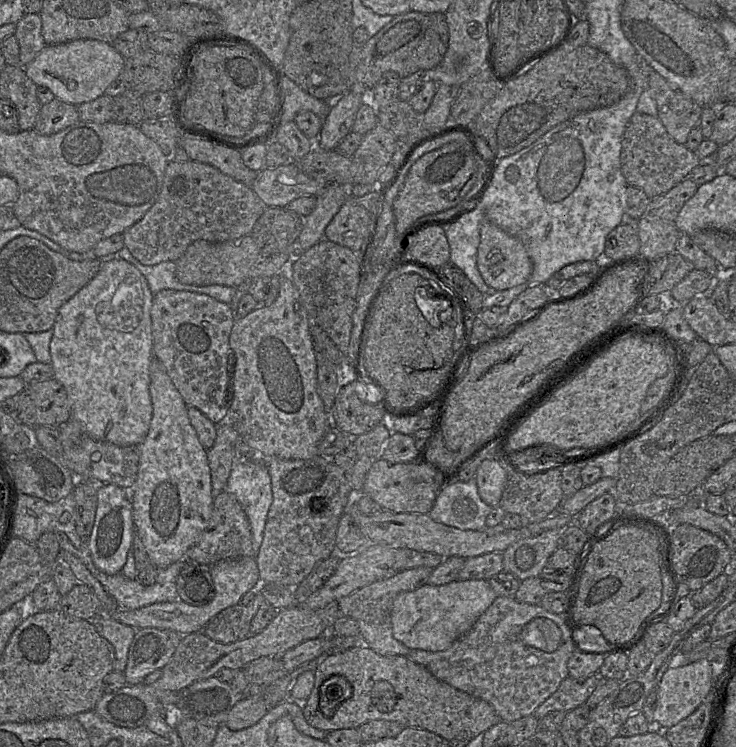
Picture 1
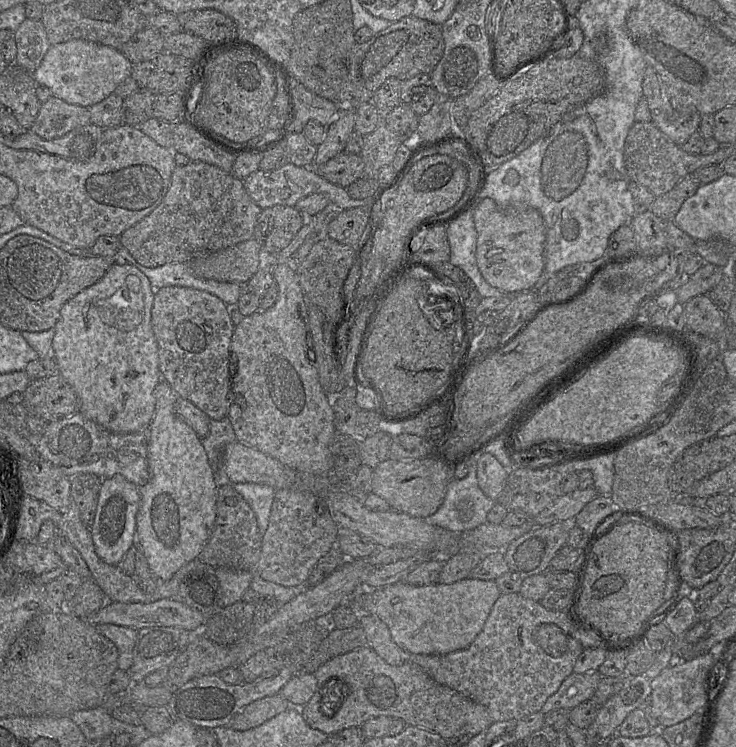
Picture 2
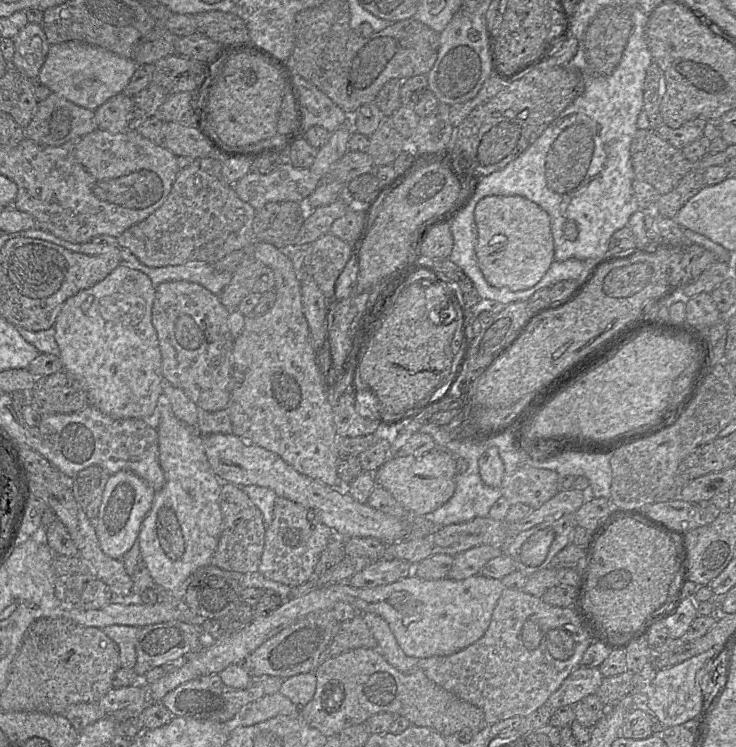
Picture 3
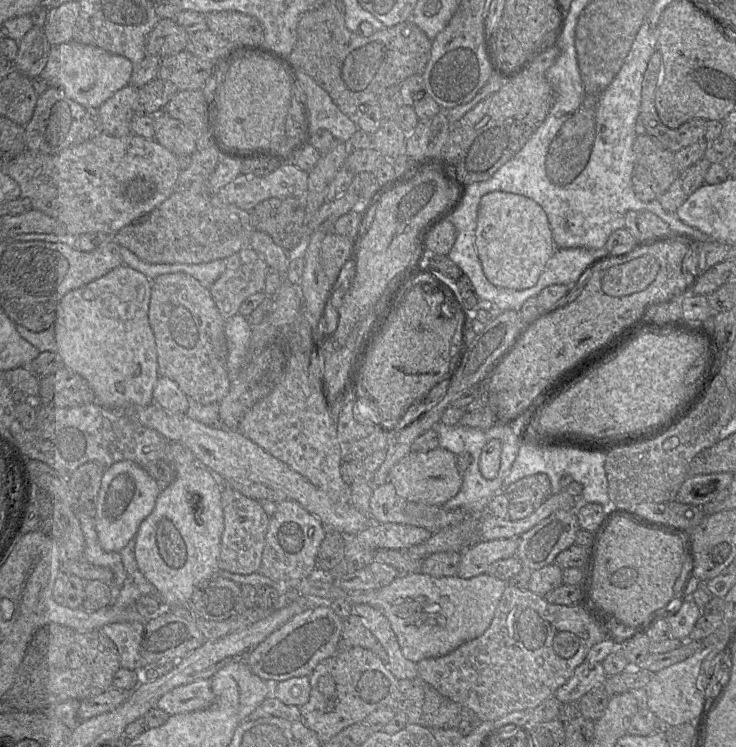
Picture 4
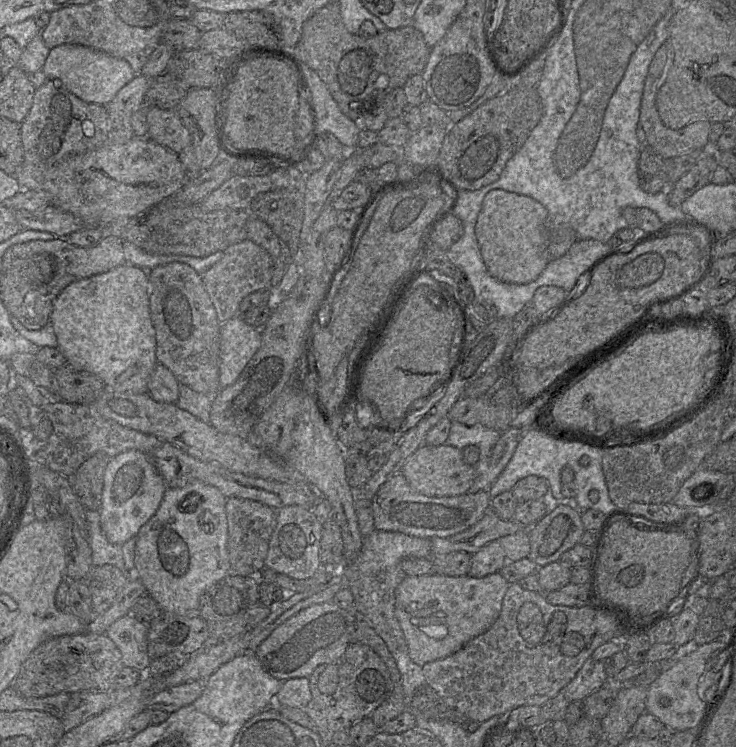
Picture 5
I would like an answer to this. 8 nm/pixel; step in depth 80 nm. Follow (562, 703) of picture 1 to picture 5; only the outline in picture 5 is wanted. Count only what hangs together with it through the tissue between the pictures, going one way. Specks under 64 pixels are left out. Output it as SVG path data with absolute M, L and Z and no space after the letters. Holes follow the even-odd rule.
M589 658L577 672L574 679L560 692L568 702L583 701L594 691L608 682L608 676L604 668L604 660Z

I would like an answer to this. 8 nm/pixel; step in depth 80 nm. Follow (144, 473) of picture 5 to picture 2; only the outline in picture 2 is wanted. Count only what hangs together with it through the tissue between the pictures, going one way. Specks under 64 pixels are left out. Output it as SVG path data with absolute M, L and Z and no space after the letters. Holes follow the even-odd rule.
M122 475L102 479L91 535L98 557L107 564L119 565L134 542L136 514L140 505L139 488Z

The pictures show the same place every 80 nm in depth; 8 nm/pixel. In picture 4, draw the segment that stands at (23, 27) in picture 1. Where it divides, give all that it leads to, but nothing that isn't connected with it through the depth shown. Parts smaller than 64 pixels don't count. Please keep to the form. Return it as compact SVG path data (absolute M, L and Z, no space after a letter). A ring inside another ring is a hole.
M33 26L18 42L14 68L28 78L39 76L46 66L50 50L44 28Z

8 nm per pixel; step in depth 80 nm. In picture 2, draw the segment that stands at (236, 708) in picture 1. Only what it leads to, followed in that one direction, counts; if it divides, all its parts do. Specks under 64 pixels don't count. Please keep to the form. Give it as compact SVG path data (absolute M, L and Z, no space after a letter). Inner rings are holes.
M280 694L258 699L237 713L229 723L234 730L254 728L287 710L291 705Z

